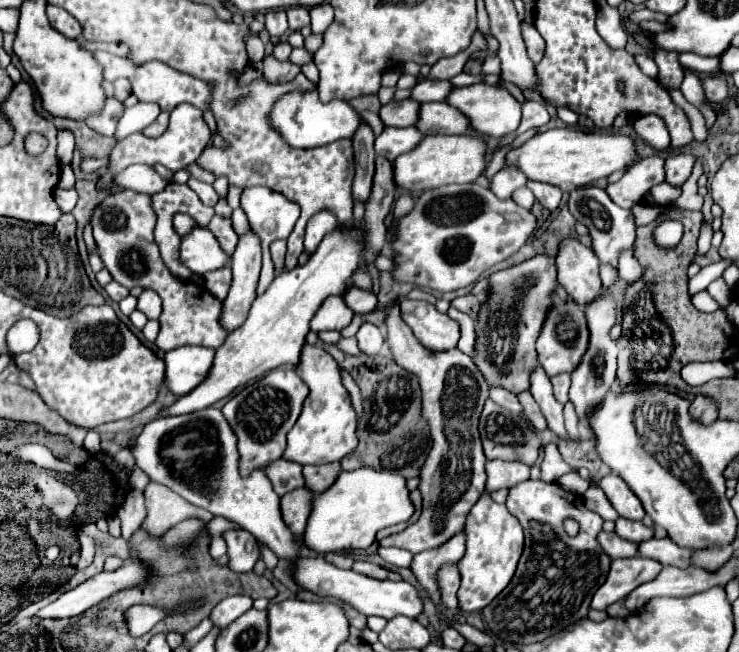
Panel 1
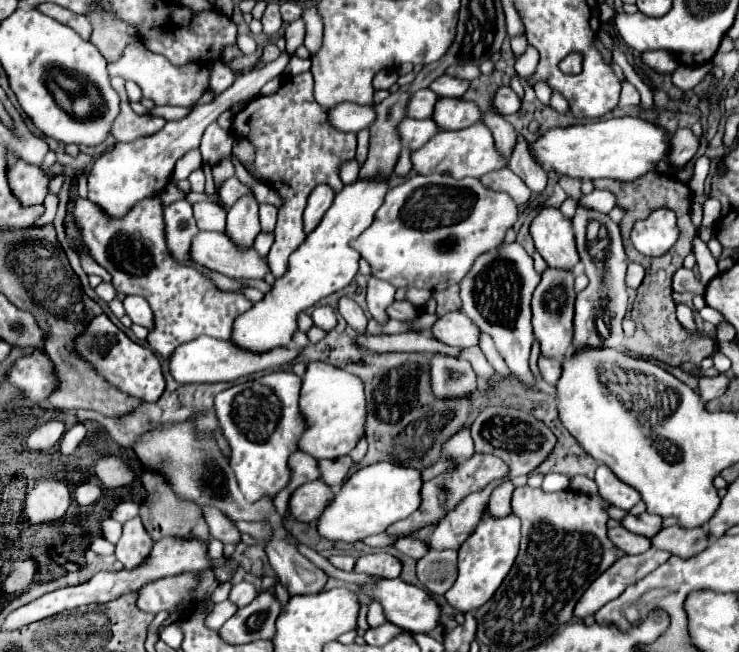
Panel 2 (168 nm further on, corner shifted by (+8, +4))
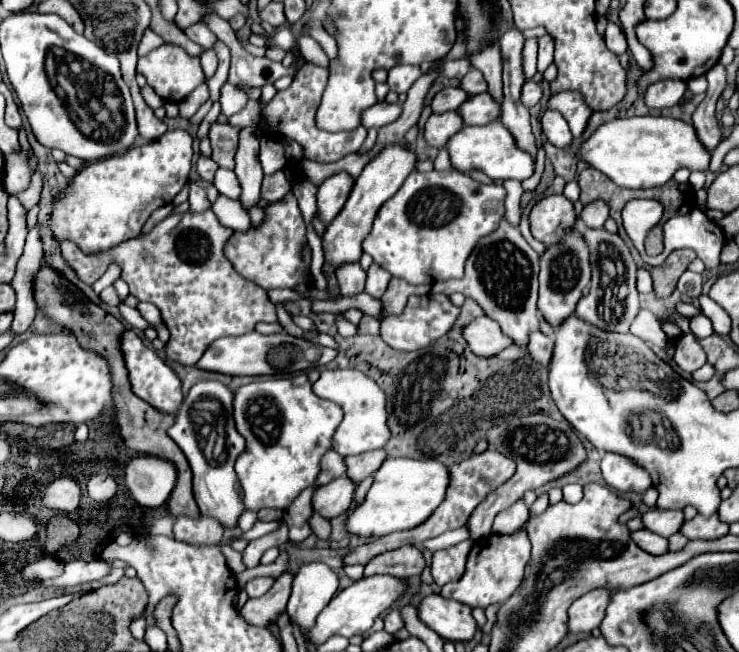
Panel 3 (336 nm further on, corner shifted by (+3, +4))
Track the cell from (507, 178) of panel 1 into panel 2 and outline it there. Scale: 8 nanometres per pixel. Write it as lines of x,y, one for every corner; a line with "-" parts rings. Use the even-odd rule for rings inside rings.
494,110
486,112
484,124
490,128
490,132
492,132
492,136
494,136
496,150
498,150
500,156
504,156
504,160
508,162
508,160
510,160
510,154
512,154
512,148
516,146
516,130
512,128
510,122
506,122
506,120
504,120
498,112
494,112

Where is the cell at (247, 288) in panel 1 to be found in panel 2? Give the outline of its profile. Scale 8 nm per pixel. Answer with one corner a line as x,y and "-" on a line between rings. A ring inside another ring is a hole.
244,196
232,208
228,208
226,234
238,248
254,248
254,240
260,234
258,202
254,196

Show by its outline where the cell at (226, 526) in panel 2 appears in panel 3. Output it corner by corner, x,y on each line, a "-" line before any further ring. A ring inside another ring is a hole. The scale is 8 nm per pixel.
217,380
197,382
185,396
175,416
175,424
167,432
177,442
177,446
183,450
183,454
187,456
191,464
193,494
195,494
199,510
207,516
217,518
225,528
237,526
237,518
245,510
245,506
243,506
243,496
241,496
241,484
237,480
233,464
235,464
235,458
245,448
245,438
235,428
233,392
-
201,398
219,400
221,410
193,410
193,404

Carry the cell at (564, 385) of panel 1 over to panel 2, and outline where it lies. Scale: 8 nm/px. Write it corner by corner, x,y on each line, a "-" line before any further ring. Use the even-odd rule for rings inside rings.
540,358
538,360
538,368
540,368
540,374
542,374
542,378
544,378
544,382
548,382
548,384
556,384
556,380
560,378
560,368
562,368
562,364
560,362
556,362
556,360
552,360
552,358

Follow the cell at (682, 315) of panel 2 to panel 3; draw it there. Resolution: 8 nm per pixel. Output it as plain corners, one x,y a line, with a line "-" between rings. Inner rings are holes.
691,318
689,322
691,326
691,332
701,340
701,338
707,338
713,334
713,328
711,328
711,322
707,318

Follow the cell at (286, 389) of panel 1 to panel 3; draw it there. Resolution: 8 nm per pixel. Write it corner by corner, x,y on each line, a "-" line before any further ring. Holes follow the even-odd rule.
305,374
251,382
235,392
233,416
239,434
247,440
245,450
235,462
237,478
243,486
247,510
261,508
285,510
321,472
321,456
331,450
331,438
343,420
339,404
319,398

